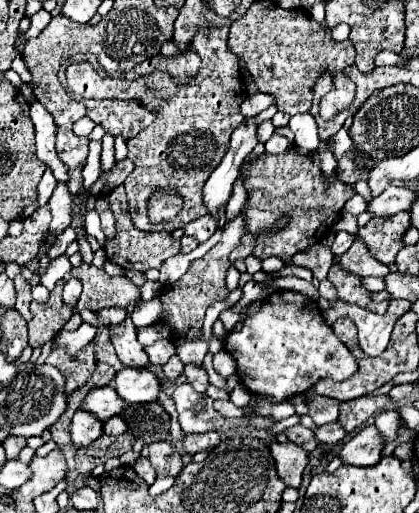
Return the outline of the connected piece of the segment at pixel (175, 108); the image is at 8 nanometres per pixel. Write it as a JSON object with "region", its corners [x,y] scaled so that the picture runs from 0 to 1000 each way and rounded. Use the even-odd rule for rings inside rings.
{"region":[[[496,51],[492,58],[468,62],[458,82],[482,121],[473,144],[444,156],[444,164],[415,160],[401,138],[370,138],[325,156],[291,156],[239,148],[215,121],[172,121],[158,136],[162,175],[181,187],[234,195],[325,195],[372,222],[368,238],[334,265],[305,277],[305,312],[315,312],[325,327],[301,347],[296,366],[310,394],[310,417],[329,448],[415,452],[492,417],[492,402],[482,398],[487,355],[539,300],[549,261],[568,242],[578,242],[582,226],[573,222],[573,203],[592,187],[568,109],[539,94],[539,74],[544,51]],[[372,370],[420,370],[439,398],[425,421],[363,437],[353,425],[353,394]]]}

